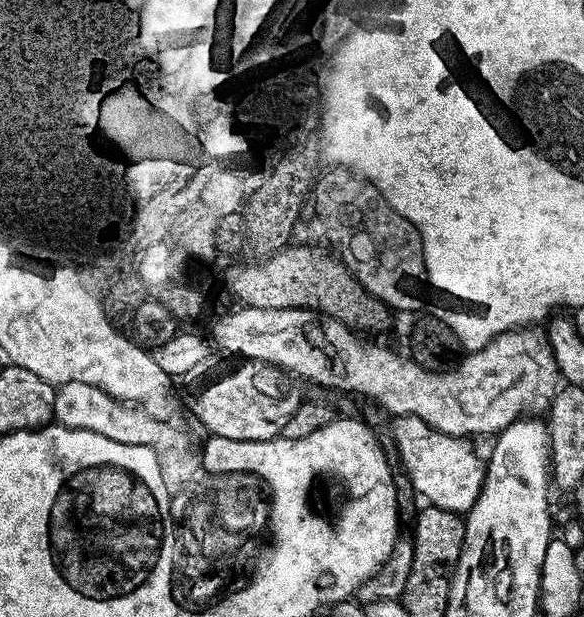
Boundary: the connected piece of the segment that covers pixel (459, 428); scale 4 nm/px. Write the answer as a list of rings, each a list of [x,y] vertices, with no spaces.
[[[248,307],[240,308],[240,313],[231,313],[228,317],[223,317],[215,325],[215,335],[213,341],[221,350],[225,349],[229,353],[240,353],[240,358],[248,361],[265,361],[269,365],[277,365],[280,369],[288,374],[305,377],[309,381],[313,381],[317,385],[321,385],[325,389],[340,389],[343,393],[360,393],[363,397],[369,397],[376,401],[383,409],[388,409],[391,415],[395,417],[416,417],[425,423],[429,423],[437,431],[448,433],[450,437],[467,437],[471,433],[491,433],[490,435],[498,435],[504,429],[510,427],[514,421],[526,418],[528,415],[539,415],[539,412],[550,410],[551,400],[554,399],[556,393],[561,388],[561,374],[559,367],[555,362],[555,356],[551,350],[551,343],[547,339],[547,334],[539,327],[524,327],[522,329],[511,329],[507,333],[495,338],[484,349],[471,351],[466,354],[454,367],[444,369],[442,371],[429,371],[425,367],[421,367],[416,361],[411,360],[410,356],[399,353],[394,353],[391,349],[386,349],[383,345],[374,345],[374,340],[368,339],[366,336],[360,335],[350,325],[346,325],[343,321],[339,321],[336,317],[330,317],[327,313],[321,313],[318,309],[277,309],[277,310],[261,310]]]

